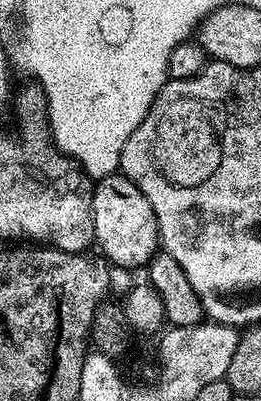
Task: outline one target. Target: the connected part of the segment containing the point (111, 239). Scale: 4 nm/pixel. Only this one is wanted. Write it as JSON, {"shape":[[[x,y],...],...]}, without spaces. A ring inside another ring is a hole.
{"shape":[[[115,173],[95,182],[92,209],[95,217],[94,238],[97,246],[102,246],[101,254],[115,268],[145,268],[160,247],[156,213],[152,205],[148,205],[148,197],[140,193],[132,180],[121,173]]]}

